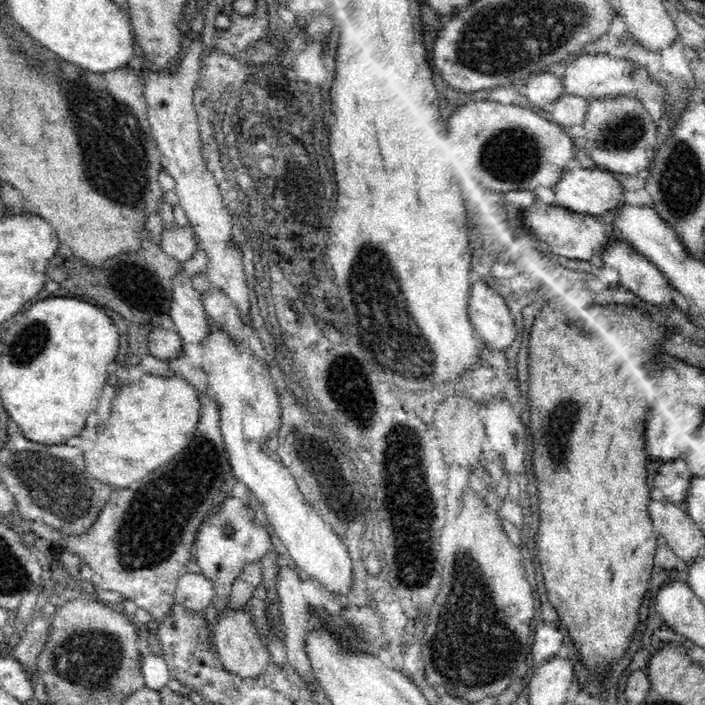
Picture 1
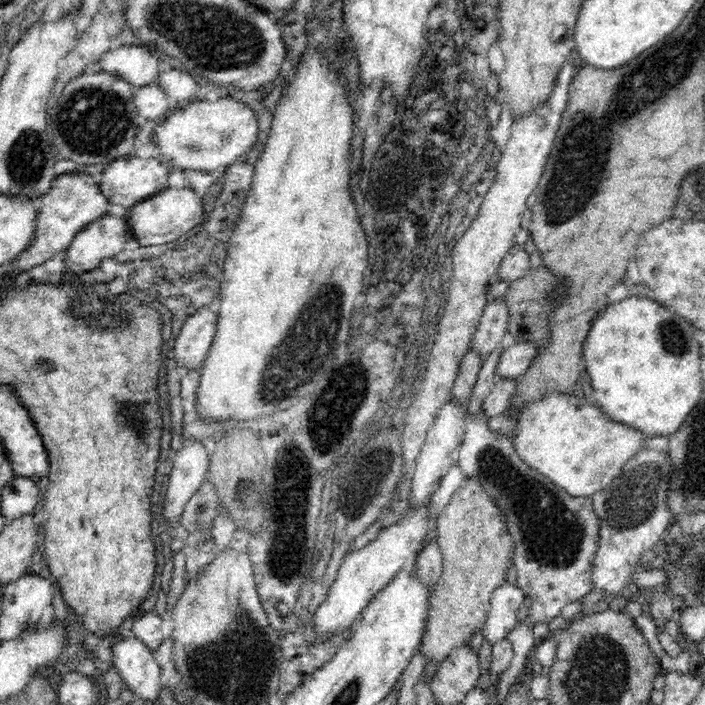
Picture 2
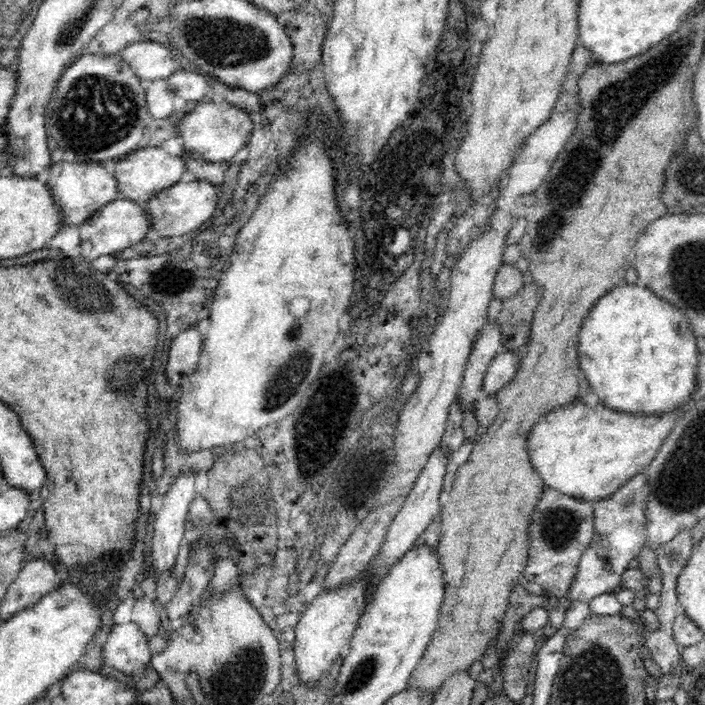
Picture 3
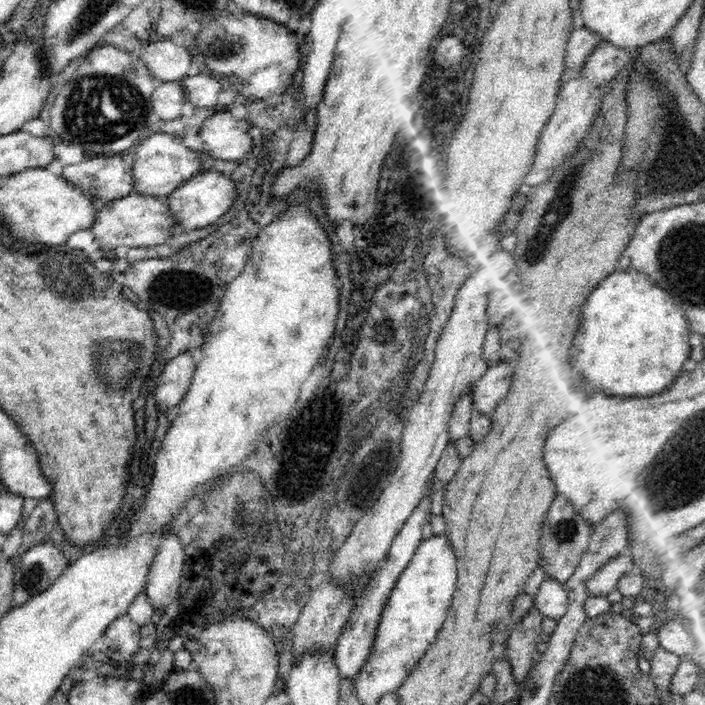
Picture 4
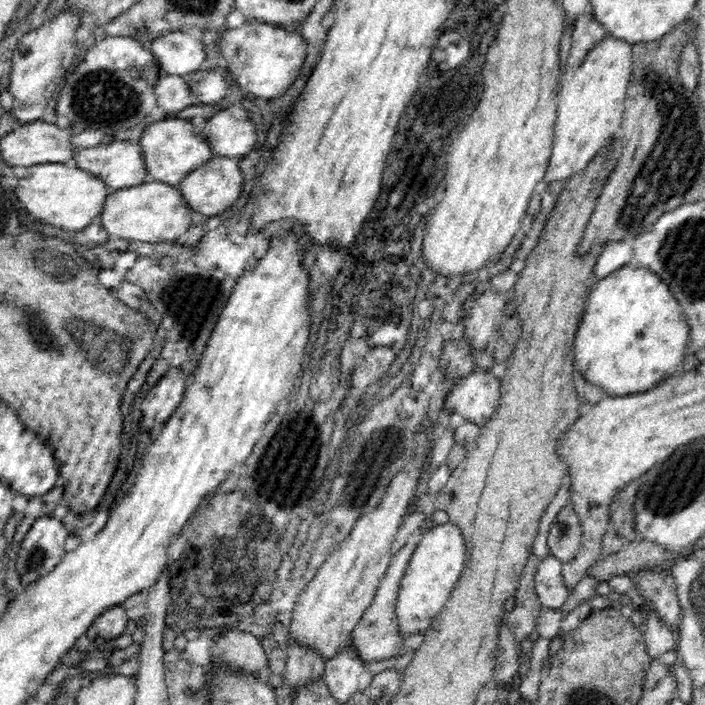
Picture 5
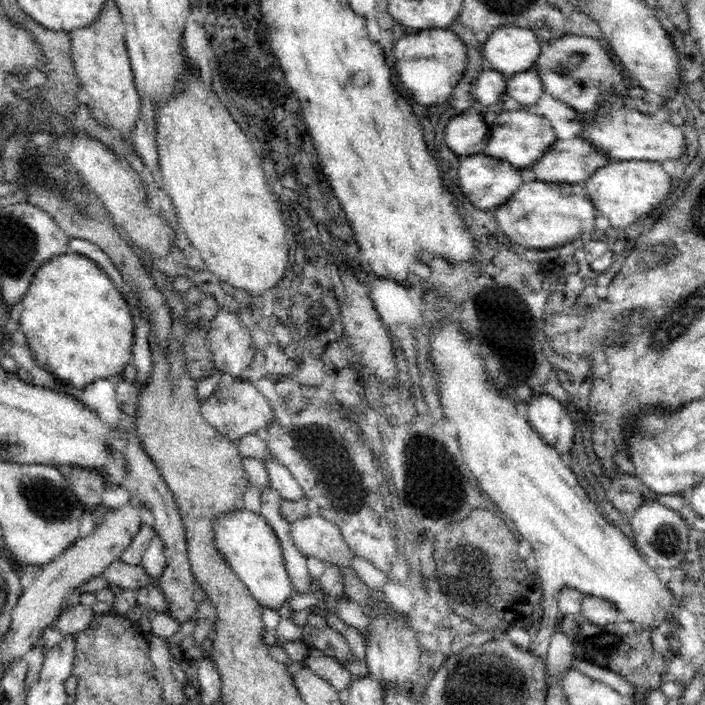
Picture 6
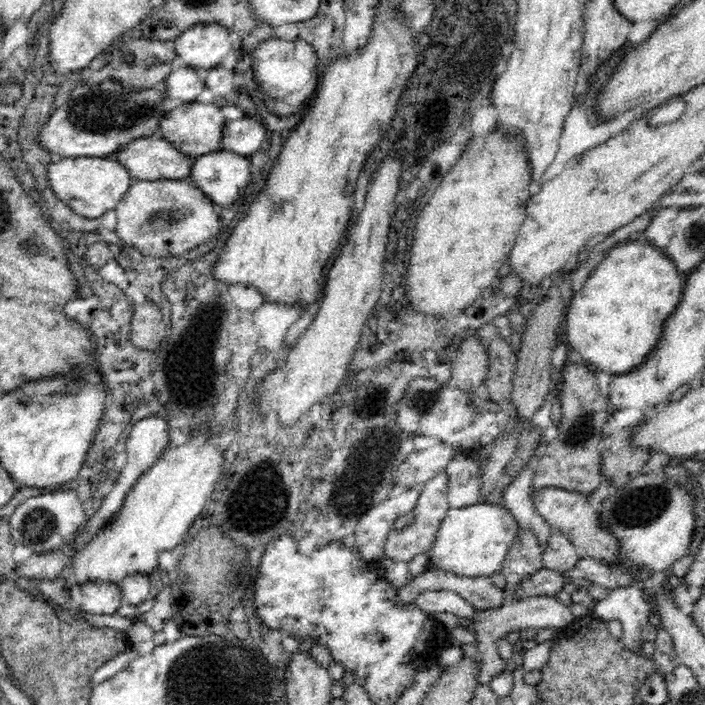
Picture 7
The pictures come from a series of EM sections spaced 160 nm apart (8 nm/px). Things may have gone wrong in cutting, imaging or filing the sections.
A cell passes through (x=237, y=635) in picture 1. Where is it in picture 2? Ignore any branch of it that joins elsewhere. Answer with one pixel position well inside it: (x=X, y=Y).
(x=458, y=674)

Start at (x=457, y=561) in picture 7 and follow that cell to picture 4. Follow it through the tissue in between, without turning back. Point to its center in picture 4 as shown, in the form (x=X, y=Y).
(x=410, y=623)

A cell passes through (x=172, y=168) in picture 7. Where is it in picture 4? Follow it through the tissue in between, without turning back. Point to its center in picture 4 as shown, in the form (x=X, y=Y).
(x=108, y=179)

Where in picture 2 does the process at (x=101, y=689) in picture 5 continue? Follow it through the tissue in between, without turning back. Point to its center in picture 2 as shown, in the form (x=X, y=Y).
(x=77, y=693)

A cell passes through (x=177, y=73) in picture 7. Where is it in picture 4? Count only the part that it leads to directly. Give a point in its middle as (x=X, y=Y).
(x=168, y=100)

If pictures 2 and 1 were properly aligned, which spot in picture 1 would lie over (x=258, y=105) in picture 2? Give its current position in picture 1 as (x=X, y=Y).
(x=450, y=110)

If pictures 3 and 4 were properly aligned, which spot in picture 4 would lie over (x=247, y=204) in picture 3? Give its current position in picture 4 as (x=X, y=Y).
(x=249, y=208)

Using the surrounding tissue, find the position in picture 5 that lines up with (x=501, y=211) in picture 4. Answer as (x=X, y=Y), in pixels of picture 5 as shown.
(x=503, y=215)

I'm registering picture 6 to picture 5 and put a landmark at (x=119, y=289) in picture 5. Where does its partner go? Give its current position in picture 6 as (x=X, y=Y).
(x=585, y=289)

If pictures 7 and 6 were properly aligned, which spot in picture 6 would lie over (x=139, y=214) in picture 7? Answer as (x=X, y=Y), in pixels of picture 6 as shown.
(x=565, y=214)

